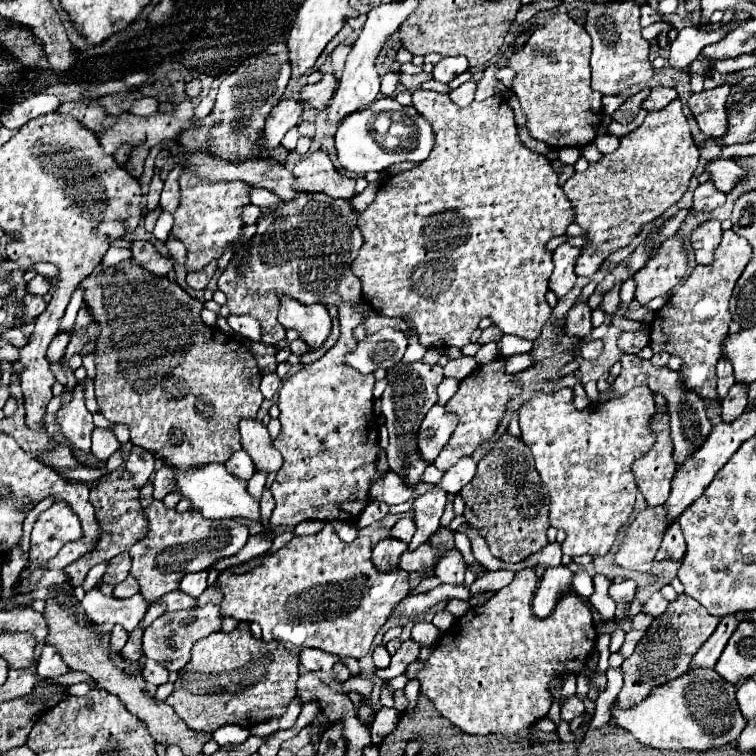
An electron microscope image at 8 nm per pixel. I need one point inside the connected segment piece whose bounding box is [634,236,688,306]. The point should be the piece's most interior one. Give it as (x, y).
(665, 270)

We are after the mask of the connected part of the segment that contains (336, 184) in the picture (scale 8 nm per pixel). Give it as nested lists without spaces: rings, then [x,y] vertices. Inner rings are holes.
[[[324,150],[312,152],[294,166],[296,186],[304,192],[324,192],[332,198],[352,198],[354,178],[340,174]]]

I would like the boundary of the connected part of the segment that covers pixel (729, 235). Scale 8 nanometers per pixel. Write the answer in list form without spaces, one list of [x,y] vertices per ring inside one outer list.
[[[726,230],[720,246],[714,252],[714,262],[708,266],[696,266],[688,280],[664,304],[664,308],[656,312],[656,318],[650,326],[650,348],[654,352],[668,352],[678,356],[682,360],[678,372],[682,384],[696,392],[702,400],[718,402],[716,362],[722,356],[722,342],[724,336],[728,336],[728,324],[732,320],[728,300],[750,256],[752,246],[748,246],[748,240],[732,230]]]

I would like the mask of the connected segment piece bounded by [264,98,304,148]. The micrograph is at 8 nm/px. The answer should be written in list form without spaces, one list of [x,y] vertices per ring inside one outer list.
[[[282,100],[276,110],[268,116],[266,130],[264,130],[264,148],[276,148],[284,134],[298,124],[298,118],[304,110],[304,104],[300,100]]]

